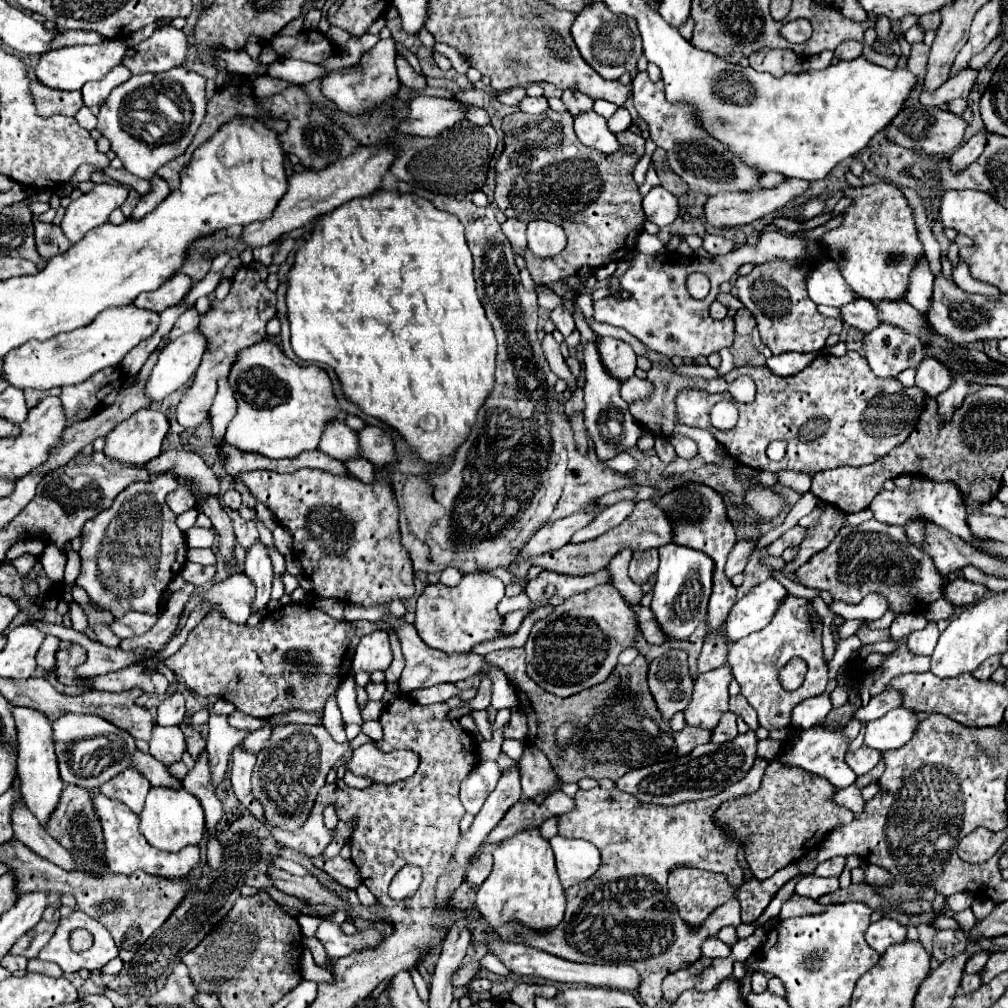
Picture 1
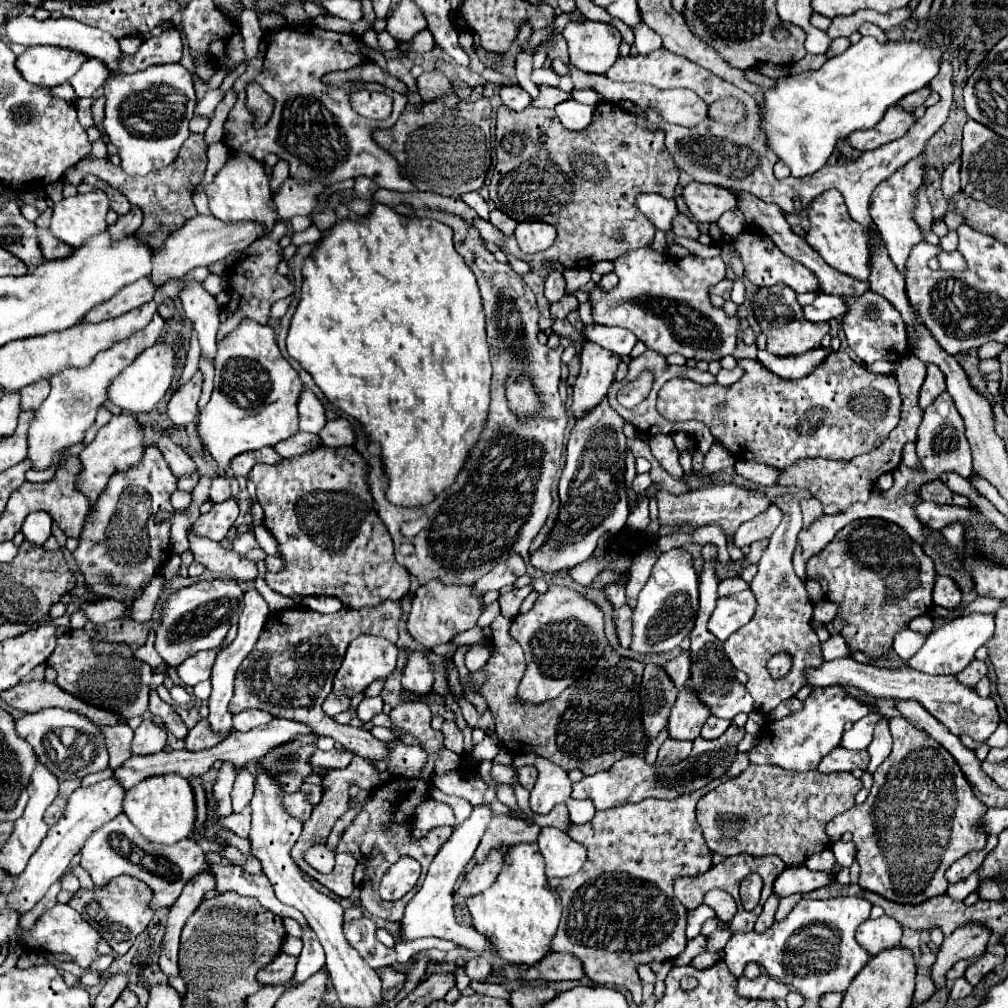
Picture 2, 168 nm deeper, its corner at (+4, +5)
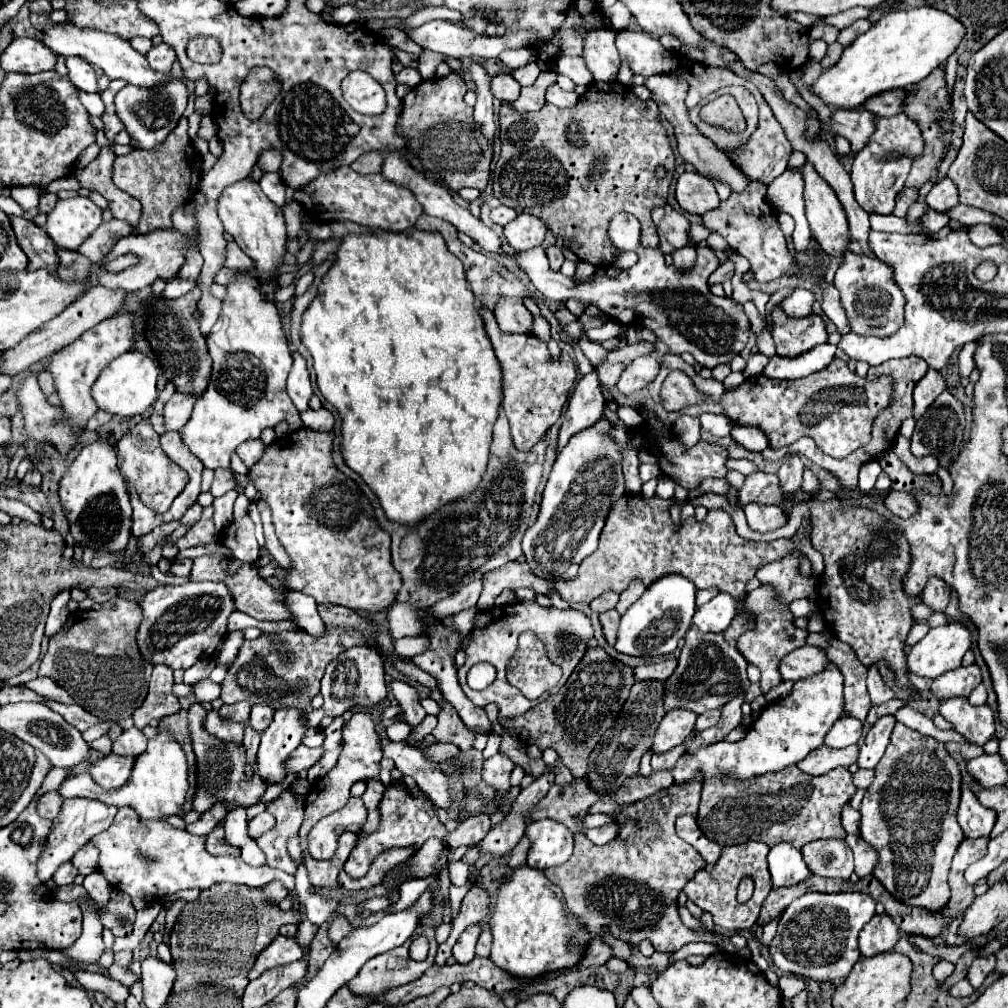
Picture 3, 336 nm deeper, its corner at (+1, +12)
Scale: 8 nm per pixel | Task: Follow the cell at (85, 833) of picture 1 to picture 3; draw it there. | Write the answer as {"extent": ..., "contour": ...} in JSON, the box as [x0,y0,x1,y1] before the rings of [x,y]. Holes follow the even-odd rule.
{"extent":[37,790,63,820],"contour":[[[53,790],[53,792],[43,794],[43,798],[41,798],[41,802],[39,802],[37,812],[39,812],[43,818],[53,820],[53,818],[57,816],[57,812],[59,812],[61,804],[63,804],[63,796],[59,796],[59,792],[57,792],[57,790]]]}

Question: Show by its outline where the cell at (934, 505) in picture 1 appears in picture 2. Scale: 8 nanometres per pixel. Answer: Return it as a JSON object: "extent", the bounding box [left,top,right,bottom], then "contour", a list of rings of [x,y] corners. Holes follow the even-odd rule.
{"extent":[902,443,918,469],"contour":[[[906,443],[906,445],[904,445],[902,463],[904,463],[906,467],[912,467],[912,469],[918,467],[918,459],[916,459],[916,453],[914,453],[914,443]]]}

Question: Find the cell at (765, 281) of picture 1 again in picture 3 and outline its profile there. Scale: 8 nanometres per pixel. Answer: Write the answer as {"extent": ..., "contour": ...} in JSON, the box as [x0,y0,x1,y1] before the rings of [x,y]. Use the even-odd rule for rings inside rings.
{"extent":[771,306,827,356],"contour":[[[781,306],[771,310],[773,340],[779,356],[799,356],[817,344],[827,342],[825,324],[813,324],[811,318],[791,318]]]}

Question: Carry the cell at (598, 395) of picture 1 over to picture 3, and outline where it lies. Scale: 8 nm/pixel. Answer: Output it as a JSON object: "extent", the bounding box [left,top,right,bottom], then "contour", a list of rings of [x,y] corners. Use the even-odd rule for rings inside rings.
{"extent":[523,416,625,578],"contour":[[[601,416],[597,424],[577,432],[567,446],[561,448],[557,462],[553,464],[543,492],[539,518],[523,536],[523,554],[527,556],[527,564],[541,578],[559,576],[569,564],[581,562],[585,556],[593,554],[611,504],[621,500],[625,494],[621,466],[623,454],[611,430],[611,420]],[[591,464],[597,472],[595,478],[591,478]]]}

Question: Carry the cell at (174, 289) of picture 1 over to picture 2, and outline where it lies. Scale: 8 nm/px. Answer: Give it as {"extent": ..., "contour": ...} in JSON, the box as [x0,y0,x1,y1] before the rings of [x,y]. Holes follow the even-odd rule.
{"extent":[82,279,158,323],"contour":[[[138,279],[136,283],[122,287],[108,301],[104,301],[104,303],[96,305],[92,311],[88,311],[88,315],[82,319],[82,323],[98,323],[98,321],[104,321],[104,319],[120,317],[120,315],[152,301],[156,289],[158,287],[150,279]]]}

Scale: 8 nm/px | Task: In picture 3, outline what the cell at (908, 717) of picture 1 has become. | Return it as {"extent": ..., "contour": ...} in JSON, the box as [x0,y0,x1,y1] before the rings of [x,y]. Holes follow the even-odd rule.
{"extent":[825,716,863,748],"contour":[[[841,716],[835,726],[829,730],[825,738],[825,746],[829,748],[845,748],[857,744],[863,736],[863,722],[851,716]]]}

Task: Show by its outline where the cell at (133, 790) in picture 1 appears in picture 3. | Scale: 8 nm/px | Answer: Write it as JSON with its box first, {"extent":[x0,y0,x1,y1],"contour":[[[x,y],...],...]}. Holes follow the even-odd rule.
{"extent":[37,798,117,882],"contour":[[[67,798],[61,806],[61,812],[59,816],[53,820],[53,828],[47,836],[47,842],[45,842],[45,848],[39,856],[39,862],[37,862],[37,878],[39,880],[45,880],[49,882],[51,876],[55,874],[55,870],[69,862],[77,850],[81,850],[93,836],[97,836],[99,832],[107,830],[113,822],[117,814],[117,808],[115,806],[107,806],[103,804],[101,800],[91,800],[91,798]]]}

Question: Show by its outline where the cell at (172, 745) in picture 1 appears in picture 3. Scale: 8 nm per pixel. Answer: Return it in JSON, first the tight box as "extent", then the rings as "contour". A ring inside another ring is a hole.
{"extent":[113,728,147,756],"contour":[[[129,728],[125,730],[115,742],[113,742],[113,754],[123,754],[123,756],[137,756],[139,752],[145,752],[147,748],[147,736],[139,728]]]}

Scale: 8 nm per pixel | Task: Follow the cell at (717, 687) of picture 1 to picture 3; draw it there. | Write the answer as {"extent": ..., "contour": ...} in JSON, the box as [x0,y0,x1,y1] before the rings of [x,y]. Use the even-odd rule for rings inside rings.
{"extent":[651,710,697,752],"contour":[[[687,710],[667,712],[655,732],[655,740],[653,740],[651,750],[653,752],[667,752],[673,746],[683,744],[685,738],[693,732],[695,720],[697,720],[695,712],[687,712]]]}

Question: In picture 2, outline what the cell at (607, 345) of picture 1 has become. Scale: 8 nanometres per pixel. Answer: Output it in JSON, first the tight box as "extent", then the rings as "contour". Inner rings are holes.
{"extent":[572,341,620,419],"contour":[[[584,341],[582,347],[582,369],[574,383],[572,393],[572,417],[580,419],[592,411],[608,393],[614,381],[614,371],[620,357],[612,351],[602,349],[592,341]]]}

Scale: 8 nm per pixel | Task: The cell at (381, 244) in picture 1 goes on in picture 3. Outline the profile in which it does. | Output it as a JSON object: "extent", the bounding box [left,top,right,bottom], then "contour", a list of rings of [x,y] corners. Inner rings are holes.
{"extent":[301,228,501,526],"contour":[[[411,228],[407,232],[375,230],[369,234],[347,234],[345,238],[341,238],[333,266],[323,276],[315,300],[307,306],[303,314],[301,342],[313,356],[313,368],[317,372],[317,386],[321,394],[339,410],[343,418],[341,448],[345,462],[357,474],[361,474],[369,488],[379,496],[389,520],[415,526],[439,506],[457,498],[465,498],[479,486],[481,476],[487,468],[493,426],[501,402],[501,366],[485,332],[483,318],[475,308],[475,294],[467,284],[463,264],[455,254],[447,252],[447,244],[443,236],[439,236],[439,232],[423,232],[417,228]]]}

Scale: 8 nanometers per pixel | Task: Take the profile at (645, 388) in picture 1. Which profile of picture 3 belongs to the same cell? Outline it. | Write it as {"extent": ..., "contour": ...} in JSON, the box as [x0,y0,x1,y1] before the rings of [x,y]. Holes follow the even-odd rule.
{"extent":[577,338,609,366],"contour":[[[587,338],[579,340],[577,346],[583,350],[583,354],[589,358],[589,362],[591,362],[593,366],[597,366],[599,362],[603,362],[603,360],[607,358],[607,354],[609,354],[609,350],[603,348],[599,342],[591,342],[591,340],[587,340]]]}

